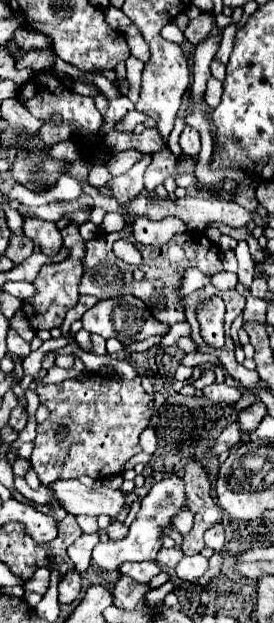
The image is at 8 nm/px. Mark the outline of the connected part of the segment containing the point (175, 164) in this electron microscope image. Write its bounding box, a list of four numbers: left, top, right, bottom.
[144,149,194,191]

